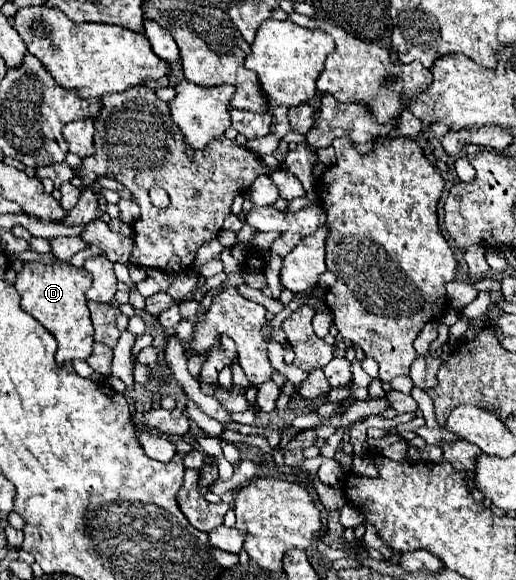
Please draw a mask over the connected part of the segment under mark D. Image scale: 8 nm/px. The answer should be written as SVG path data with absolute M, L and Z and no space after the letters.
M66 261L58 265L42 265L42 263L28 263L16 275L16 291L20 293L22 309L28 311L40 325L44 325L58 341L56 363L72 363L76 359L88 359L92 351L92 337L94 327L90 323L90 311L86 305L86 289L92 285L92 277L84 269L74 269Z

